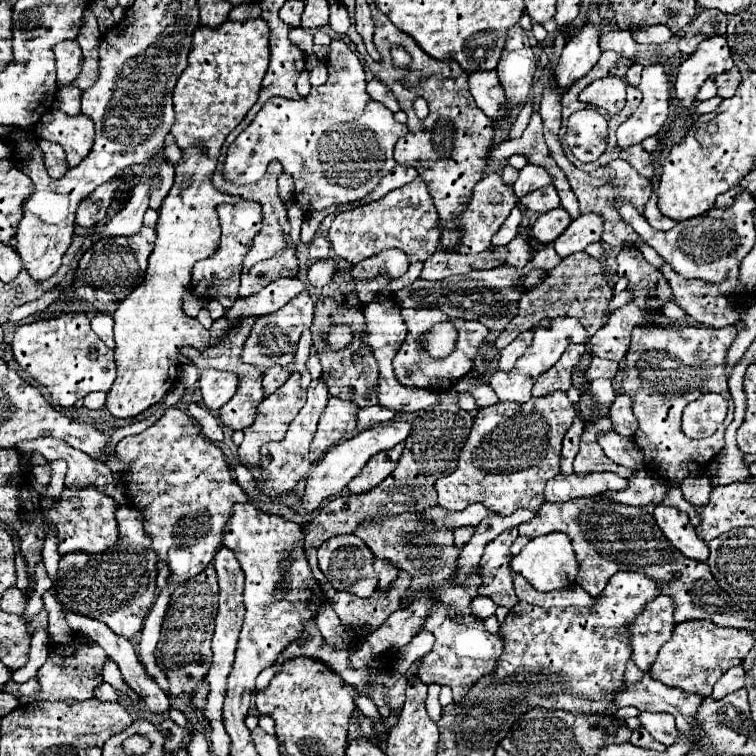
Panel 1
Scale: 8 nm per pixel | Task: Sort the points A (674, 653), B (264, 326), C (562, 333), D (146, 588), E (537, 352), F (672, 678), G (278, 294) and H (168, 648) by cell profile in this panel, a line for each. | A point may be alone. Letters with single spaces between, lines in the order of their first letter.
A F
B
C E
D
G
H

